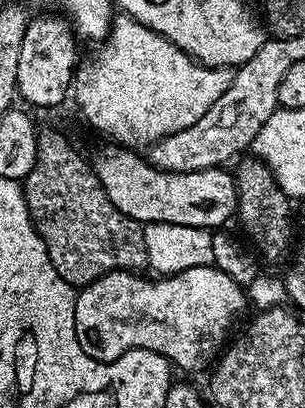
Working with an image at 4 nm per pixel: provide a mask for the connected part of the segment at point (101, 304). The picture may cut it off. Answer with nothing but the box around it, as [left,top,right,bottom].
[74,263,247,369]

